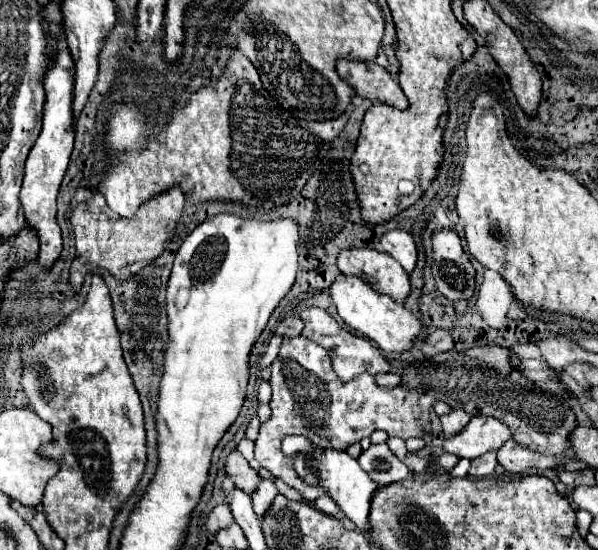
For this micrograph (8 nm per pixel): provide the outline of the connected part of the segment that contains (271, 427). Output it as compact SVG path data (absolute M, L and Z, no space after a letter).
M304 336L284 338L278 358L272 362L270 384L272 416L260 426L254 458L276 478L300 490L306 500L316 500L318 496L324 496L326 490L322 486L302 484L292 466L292 458L282 454L284 436L304 436L320 450L346 450L376 430L384 430L388 436L398 436L402 440L422 438L430 432L428 410L420 408L418 394L414 390L404 390L404 386L392 390L380 388L372 374L360 374L352 378L352 382L340 382L332 370L328 352Z

